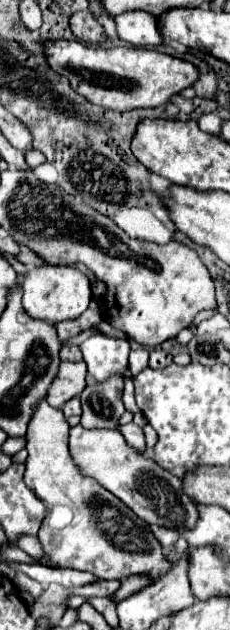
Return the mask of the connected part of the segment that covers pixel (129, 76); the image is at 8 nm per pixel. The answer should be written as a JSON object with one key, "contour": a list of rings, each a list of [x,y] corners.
{"contour":[[[45,41],[43,43],[47,65],[69,79],[71,89],[83,95],[93,105],[113,111],[131,111],[139,107],[159,107],[179,91],[191,87],[197,79],[195,65],[177,57],[133,47],[85,47],[79,41]]]}

